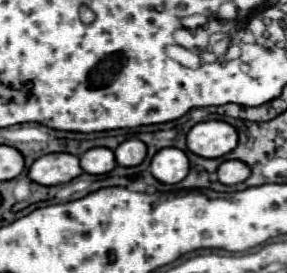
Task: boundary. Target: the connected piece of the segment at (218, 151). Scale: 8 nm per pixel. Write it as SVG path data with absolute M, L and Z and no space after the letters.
M202 121L188 133L188 149L200 157L224 157L236 145L238 133L226 121Z

